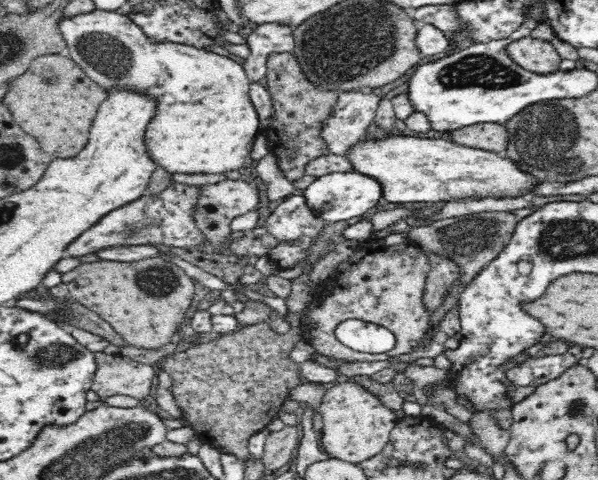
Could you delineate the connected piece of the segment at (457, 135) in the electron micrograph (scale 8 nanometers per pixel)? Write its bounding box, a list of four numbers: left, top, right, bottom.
[444,123,508,154]

